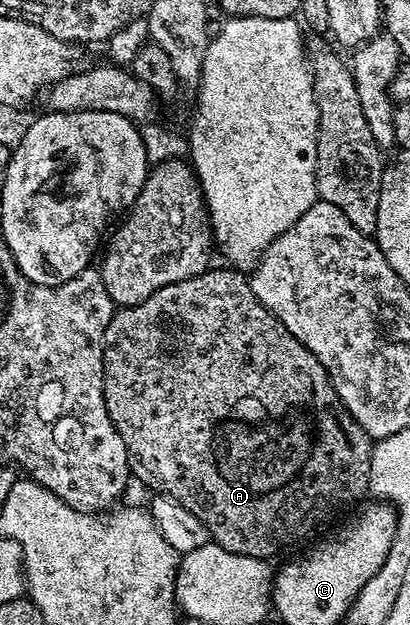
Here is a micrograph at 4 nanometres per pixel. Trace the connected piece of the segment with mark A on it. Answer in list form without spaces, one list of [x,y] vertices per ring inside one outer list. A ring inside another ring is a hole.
[[[210,269],[187,281],[163,285],[163,289],[151,293],[147,301],[114,310],[103,337],[105,404],[119,437],[123,437],[125,448],[129,450],[129,470],[136,482],[138,479],[150,487],[150,492],[164,493],[179,501],[179,505],[191,509],[191,513],[195,513],[195,517],[199,517],[199,521],[203,521],[209,528],[210,540],[227,549],[227,553],[269,561],[272,555],[279,554],[284,547],[307,538],[328,515],[352,503],[360,504],[366,498],[364,495],[369,491],[374,440],[353,420],[343,401],[339,401],[339,393],[335,393],[335,385],[329,380],[329,374],[315,353],[304,347],[257,300],[252,282],[246,276],[244,279],[240,270],[225,270],[229,271]]]

